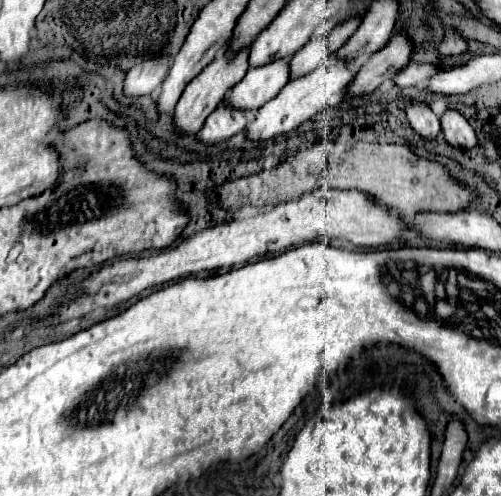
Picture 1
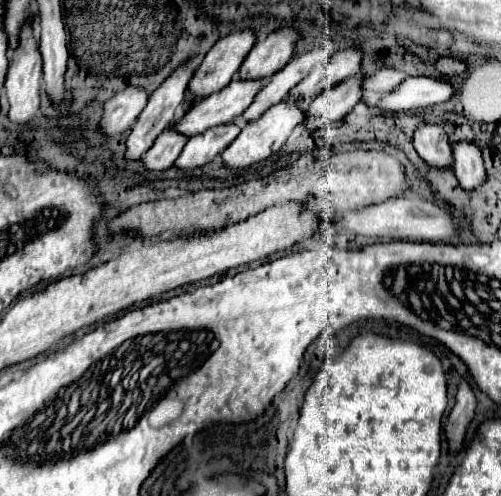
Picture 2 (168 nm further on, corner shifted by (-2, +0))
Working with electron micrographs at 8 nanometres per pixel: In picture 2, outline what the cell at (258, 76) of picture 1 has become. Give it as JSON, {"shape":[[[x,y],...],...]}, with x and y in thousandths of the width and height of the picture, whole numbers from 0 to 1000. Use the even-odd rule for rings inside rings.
{"shape":[[[467,157],[439,185],[427,185],[423,194],[403,198],[391,210],[383,210],[383,218],[371,230],[351,238],[343,258],[355,270],[379,278],[379,274],[403,270],[407,262],[423,254],[467,246],[503,210],[503,198],[515,190],[523,173],[527,165],[519,161],[499,165],[499,161]]]}

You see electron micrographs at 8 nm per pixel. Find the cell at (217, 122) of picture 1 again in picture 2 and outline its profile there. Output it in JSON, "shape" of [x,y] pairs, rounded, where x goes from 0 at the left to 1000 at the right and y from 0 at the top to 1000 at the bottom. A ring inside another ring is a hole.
{"shape":[[[443,250],[383,274],[371,286],[363,310],[351,319],[347,335],[355,343],[387,343],[423,327],[443,302],[451,302],[451,294],[459,294],[459,286],[475,274],[475,262],[479,258],[471,250]]]}

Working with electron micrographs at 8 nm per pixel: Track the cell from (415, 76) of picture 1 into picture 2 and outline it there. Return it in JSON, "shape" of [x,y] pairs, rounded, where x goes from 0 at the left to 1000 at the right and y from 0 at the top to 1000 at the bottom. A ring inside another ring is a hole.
{"shape":[[[762,137],[747,149],[731,149],[731,157],[723,161],[723,181],[727,185],[754,185],[754,190],[770,190],[778,181],[786,181],[786,173],[794,173],[802,161],[810,157],[810,149],[802,141],[790,137]]]}

